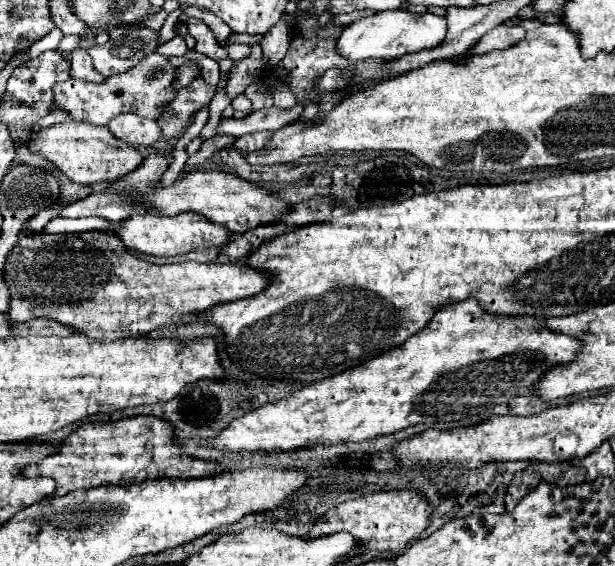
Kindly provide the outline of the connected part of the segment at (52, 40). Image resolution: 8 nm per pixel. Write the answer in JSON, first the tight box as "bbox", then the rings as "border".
{"bbox":[27,32,63,58],"border":[[[49,32],[42,39],[32,44],[32,46],[28,49],[27,57],[35,58],[45,51],[56,50],[62,38],[63,33]]]}

